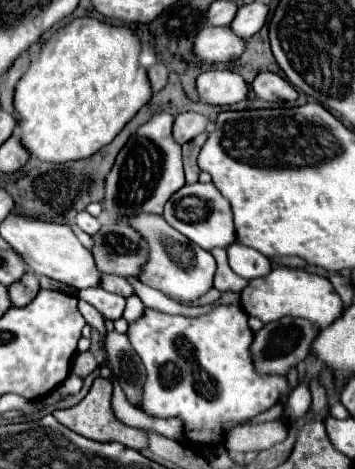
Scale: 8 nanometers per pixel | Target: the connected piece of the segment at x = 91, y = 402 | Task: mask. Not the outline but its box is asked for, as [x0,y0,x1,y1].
[54,378,148,450]

